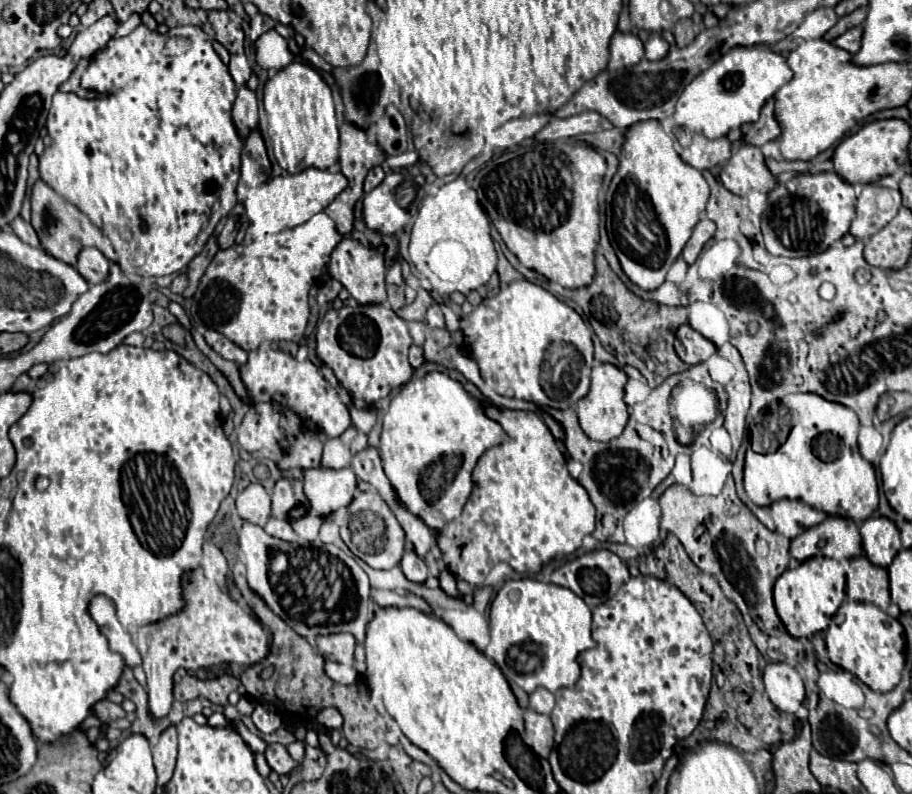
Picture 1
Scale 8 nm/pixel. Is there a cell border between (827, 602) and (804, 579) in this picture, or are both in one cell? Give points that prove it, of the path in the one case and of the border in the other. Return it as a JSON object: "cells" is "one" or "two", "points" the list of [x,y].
{"cells":"one","points":[[826,604],[820,595]]}

